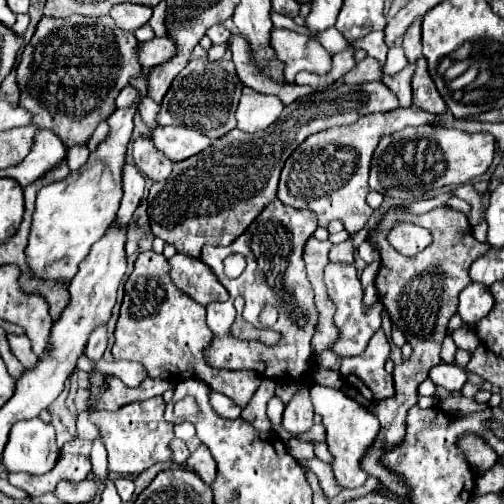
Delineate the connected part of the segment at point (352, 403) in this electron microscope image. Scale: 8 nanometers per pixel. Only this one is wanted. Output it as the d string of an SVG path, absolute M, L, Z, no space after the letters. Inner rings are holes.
M312 386L312 402L314 412L322 416L322 424L326 426L326 444L332 454L332 472L336 482L342 488L358 488L366 482L366 474L360 470L360 458L366 454L368 446L374 442L378 434L378 422L376 416L372 416L370 410L360 406L356 400L346 396L342 390L330 388L330 386Z

